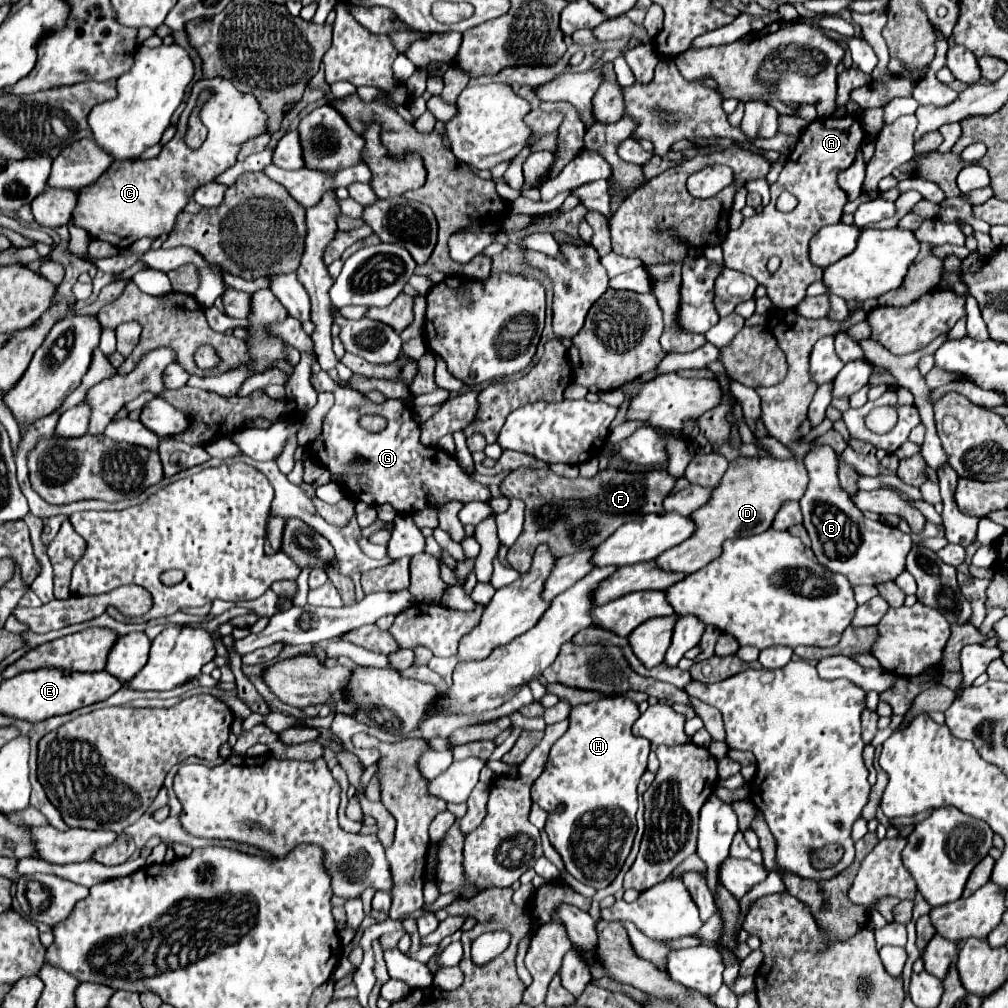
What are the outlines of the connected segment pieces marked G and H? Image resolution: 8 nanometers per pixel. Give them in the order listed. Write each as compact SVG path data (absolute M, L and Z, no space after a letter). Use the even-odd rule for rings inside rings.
M326 371L312 373L310 383L316 391L330 391L334 395L334 405L322 419L322 433L310 443L308 457L330 471L332 483L336 481L336 475L340 475L340 485L348 497L358 499L358 493L368 493L372 499L358 501L366 501L376 507L388 503L400 515L414 515L426 507L436 509L450 501L470 503L490 499L490 489L462 471L454 455L420 443L420 427L412 419L412 409L404 401L386 399L382 405L376 405L362 393L336 385ZM362 415L382 415L388 425L384 431L370 433L358 425Z
M624 695L604 697L572 707L568 715L568 731L552 745L546 769L532 785L532 801L548 813L544 831L548 833L552 847L556 847L556 851L560 853L566 871L574 879L588 883L596 889L604 889L616 879L632 849L632 841L636 835L636 787L642 773L646 771L646 759L650 751L648 739L632 735L632 725L638 717L638 705ZM560 805L564 805L562 811L558 811Z

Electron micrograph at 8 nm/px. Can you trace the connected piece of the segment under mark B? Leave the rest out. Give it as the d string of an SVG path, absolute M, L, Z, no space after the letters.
M816 447L810 451L806 455L806 469L810 483L800 499L800 509L816 559L830 571L846 575L850 585L880 585L894 581L906 569L906 555L914 545L912 535L888 527L882 521L870 521L862 511L856 511L856 505L852 507L848 495L838 487L838 463L830 447Z

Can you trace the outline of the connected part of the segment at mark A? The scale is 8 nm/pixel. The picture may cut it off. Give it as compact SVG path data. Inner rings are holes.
M844 115L844 117L838 117L838 119L828 119L830 123L826 123L826 119L818 119L814 123L810 123L804 133L800 135L796 147L792 149L792 153L788 155L788 161L778 177L776 183L770 185L770 203L766 205L766 209L762 207L760 213L756 213L754 217L750 219L742 219L742 225L728 233L724 237L724 241L720 243L722 245L722 251L724 251L724 265L728 269L734 269L734 271L740 271L744 275L750 275L754 277L762 287L766 287L766 295L768 299L772 301L772 305L776 309L790 309L790 307L796 307L796 303L800 303L800 299L806 297L806 289L810 283L814 281L820 281L822 279L822 267L816 267L810 257L808 257L808 243L810 239L824 227L824 225L832 225L832 223L838 223L840 221L840 215L842 215L842 209L846 205L846 195L844 191L838 187L836 183L836 175L840 169L846 169L854 163L860 147L862 147L862 141L866 139L866 133L862 129L862 123L860 123L860 117L858 115ZM782 191L790 191L796 199L798 199L798 205L794 207L794 211L790 213L780 213L776 211L776 199ZM770 257L780 257L780 269L772 275L768 273L766 269L766 263Z

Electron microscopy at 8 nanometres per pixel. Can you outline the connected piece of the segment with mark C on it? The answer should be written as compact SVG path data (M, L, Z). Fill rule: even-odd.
M202 79L194 85L186 111L180 117L178 133L172 141L160 151L158 157L148 161L114 161L108 171L92 185L80 191L78 205L72 213L78 227L84 227L90 237L98 237L100 241L108 241L114 247L126 243L134 243L142 237L156 239L168 231L172 231L176 223L176 215L188 203L192 191L196 187L214 181L216 175L230 169L236 163L236 157L242 149L242 143L254 139L268 131L268 115L260 111L260 103L250 93L240 93L226 79ZM204 89L212 89L212 97L202 105L198 117L202 125L208 129L206 141L198 149L190 149L184 141L188 129L188 111L196 107L198 95ZM192 173L192 179L190 175Z

